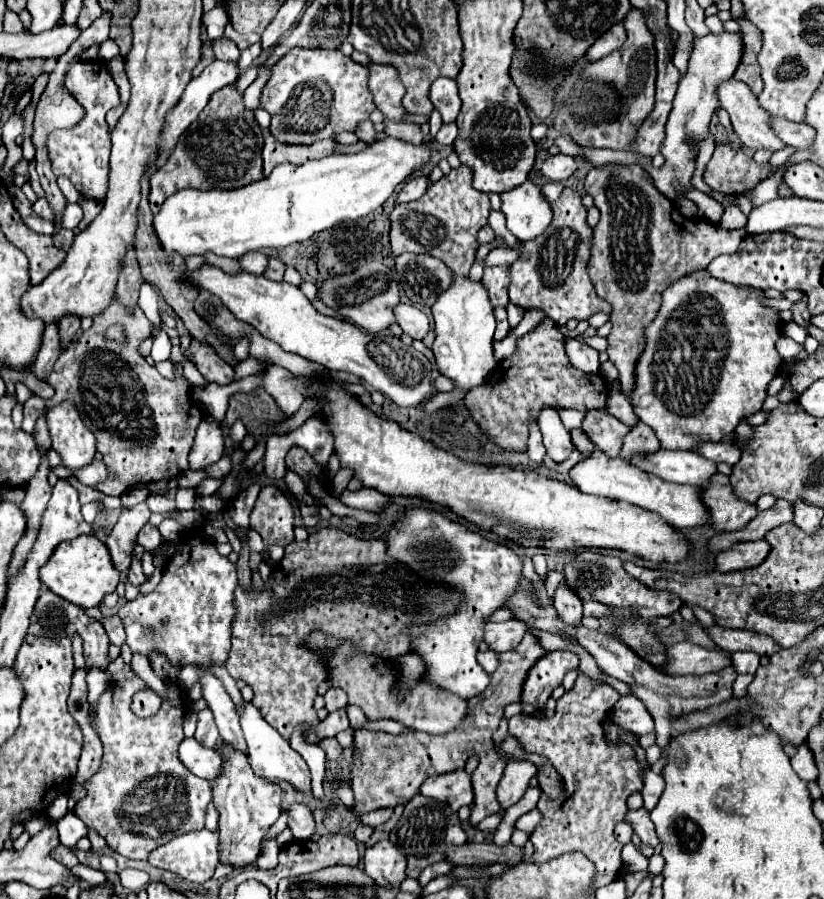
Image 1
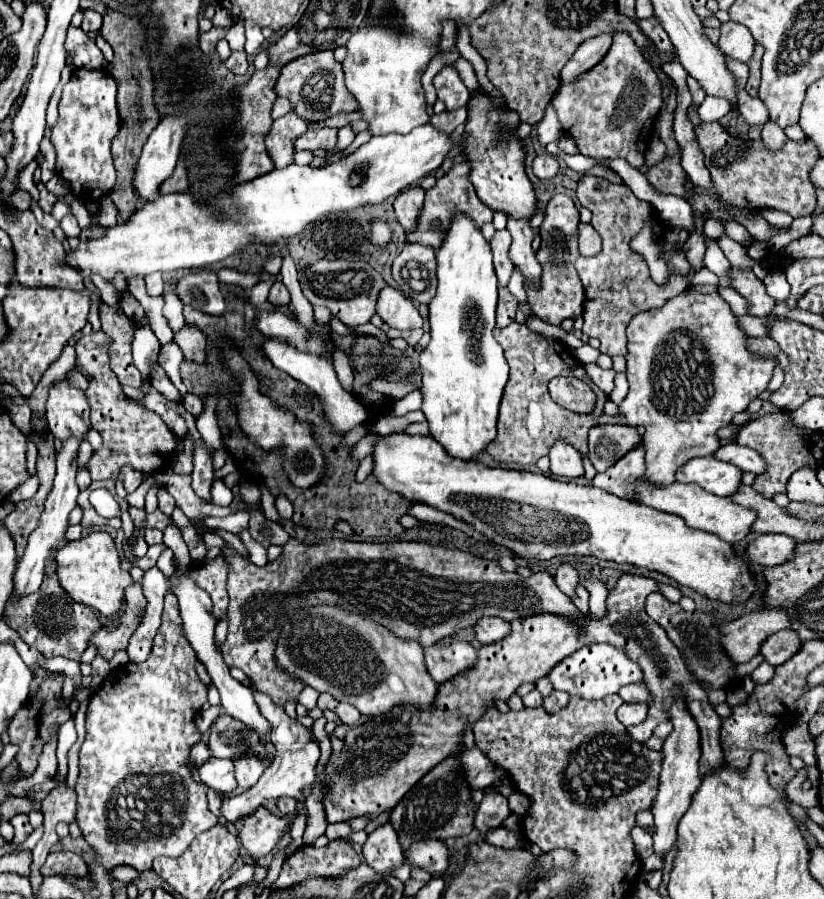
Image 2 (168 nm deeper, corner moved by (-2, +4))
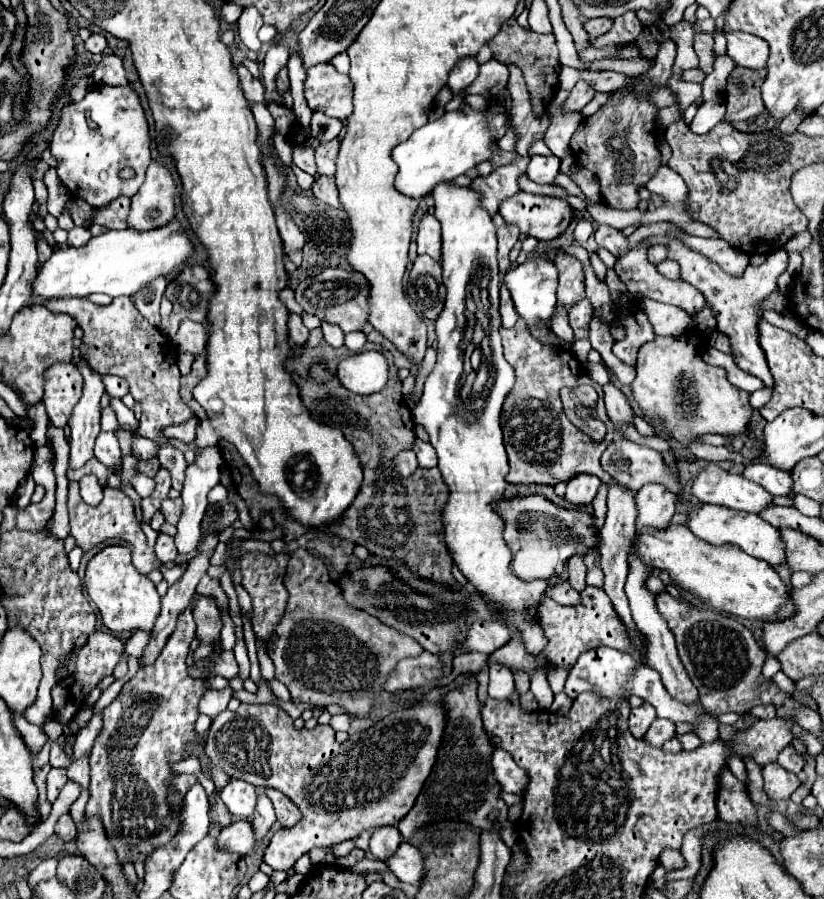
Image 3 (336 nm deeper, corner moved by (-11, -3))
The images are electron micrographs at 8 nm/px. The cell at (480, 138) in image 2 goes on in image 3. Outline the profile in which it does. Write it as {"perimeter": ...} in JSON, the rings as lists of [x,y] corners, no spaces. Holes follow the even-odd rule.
{"perimeter":[[[516,192],[500,202],[498,212],[506,224],[514,224],[522,234],[534,236],[542,242],[560,236],[570,224],[572,208],[564,200],[552,196],[536,196],[528,192]]]}

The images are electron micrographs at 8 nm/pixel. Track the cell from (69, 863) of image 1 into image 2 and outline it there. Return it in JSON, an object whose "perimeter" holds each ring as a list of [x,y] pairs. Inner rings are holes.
{"perimeter":[[[57,851],[57,853],[49,853],[45,865],[41,867],[43,877],[51,877],[51,875],[61,875],[61,877],[87,877],[87,863],[75,855],[75,853],[67,853],[67,851]]]}

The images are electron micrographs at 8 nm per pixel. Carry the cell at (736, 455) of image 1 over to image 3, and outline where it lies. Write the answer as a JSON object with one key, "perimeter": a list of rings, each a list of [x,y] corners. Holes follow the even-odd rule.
{"perimeter":[[[748,462],[742,474],[744,474],[744,478],[760,484],[770,494],[786,496],[792,490],[792,476],[784,470],[778,470],[778,468],[768,466],[768,464]]]}

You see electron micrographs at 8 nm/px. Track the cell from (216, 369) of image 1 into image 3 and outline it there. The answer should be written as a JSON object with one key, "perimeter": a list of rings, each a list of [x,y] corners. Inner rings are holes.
{"perimeter":[[[192,320],[180,322],[180,328],[174,336],[174,346],[178,352],[200,356],[206,350],[206,342],[208,342],[208,328],[204,324]]]}

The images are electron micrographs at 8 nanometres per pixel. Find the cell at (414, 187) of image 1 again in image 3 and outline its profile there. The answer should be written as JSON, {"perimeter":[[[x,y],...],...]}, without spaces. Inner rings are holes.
{"perimeter":[[[424,212],[420,216],[416,244],[418,244],[418,254],[428,254],[428,256],[440,260],[440,246],[442,246],[440,222],[430,212]]]}

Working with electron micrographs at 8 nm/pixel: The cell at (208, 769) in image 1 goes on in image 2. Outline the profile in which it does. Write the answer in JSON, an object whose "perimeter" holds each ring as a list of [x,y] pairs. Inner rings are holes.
{"perimeter":[[[209,757],[205,765],[199,767],[199,777],[205,785],[213,787],[215,791],[223,795],[231,795],[237,789],[235,773],[233,773],[233,761],[229,759],[213,759]]]}

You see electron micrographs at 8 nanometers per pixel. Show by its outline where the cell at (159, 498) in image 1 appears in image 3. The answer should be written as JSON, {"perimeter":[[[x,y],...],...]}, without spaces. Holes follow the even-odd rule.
{"perimeter":[[[178,496],[178,498],[174,498],[174,500],[170,500],[170,498],[162,500],[162,508],[160,508],[160,512],[164,514],[164,518],[166,518],[166,522],[168,522],[168,524],[176,524],[176,520],[180,518],[180,512],[182,512],[180,496]]]}

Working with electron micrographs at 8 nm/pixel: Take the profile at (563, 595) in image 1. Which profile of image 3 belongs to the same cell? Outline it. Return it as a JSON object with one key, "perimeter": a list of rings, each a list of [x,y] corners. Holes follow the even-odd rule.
{"perimeter":[[[572,556],[572,560],[568,562],[568,570],[570,570],[570,584],[576,592],[582,592],[586,588],[586,566],[582,562],[582,556]]]}

